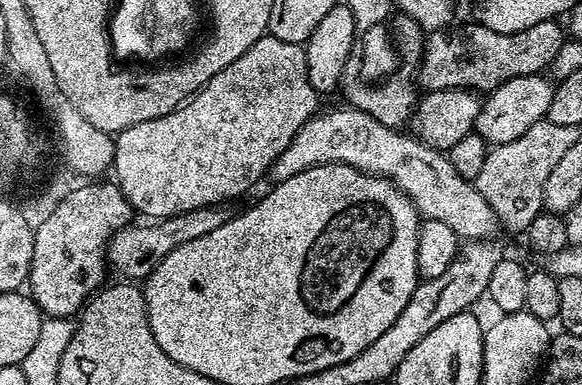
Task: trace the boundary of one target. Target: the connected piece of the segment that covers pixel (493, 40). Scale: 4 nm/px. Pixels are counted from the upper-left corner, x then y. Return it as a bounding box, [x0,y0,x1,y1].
[420,19,564,94]

